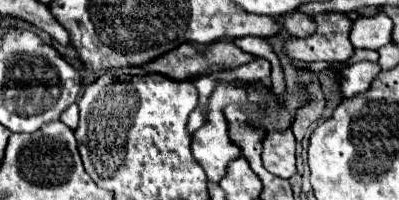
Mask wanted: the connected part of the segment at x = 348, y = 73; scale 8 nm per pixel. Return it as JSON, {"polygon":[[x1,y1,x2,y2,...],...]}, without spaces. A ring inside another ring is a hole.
{"polygon":[[360,61,360,63,352,63,340,69,338,87,340,87,342,97,352,99,354,95,364,93,378,73,380,73,380,65,374,61]]}

